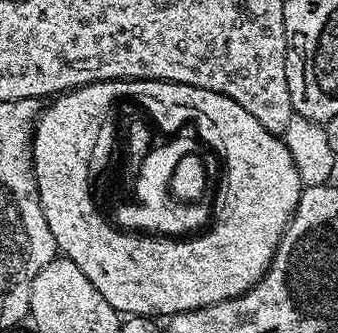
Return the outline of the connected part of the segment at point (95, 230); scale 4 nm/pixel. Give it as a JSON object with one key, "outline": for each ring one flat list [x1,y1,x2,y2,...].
{"outline":[[114,79,111,93,140,100,160,123,181,123,183,119,183,133,157,137,155,151,175,141,189,141,193,145,179,157,179,161,193,155,203,163,203,191,199,195,205,195,209,189,213,191,211,205,221,209,221,227,217,227,209,239,201,237,201,243,194,239,125,239,125,235,113,235,113,231,109,231,109,227,105,227,105,223,93,215,93,203,89,203,89,195,85,195,85,167,89,167,89,159,93,159,97,151,105,151,105,147,109,147,109,131,105,131,105,127,81,129,75,137,69,131,57,131,65,123,63,111,67,109,93,107,109,115,109,98,94,96,89,87,76,87,73,91,56,96,50,102,53,104,42,110,33,133,33,172,37,175,39,201,43,205,43,217,47,217,47,225,57,242,58,252,64,258,75,261,75,265,83,269,87,281,91,281,91,285,95,285,95,289,107,297,115,310,125,315,168,317,178,315,180,311,194,311,219,301,234,299,244,291,250,291,272,265,275,249,283,237,285,226,295,213,303,190,299,169,291,159,284,138,272,135,263,125,259,125,259,121,255,121,255,117,251,117,243,105,231,101,231,97,207,89,155,79,151,91,151,79]]}

